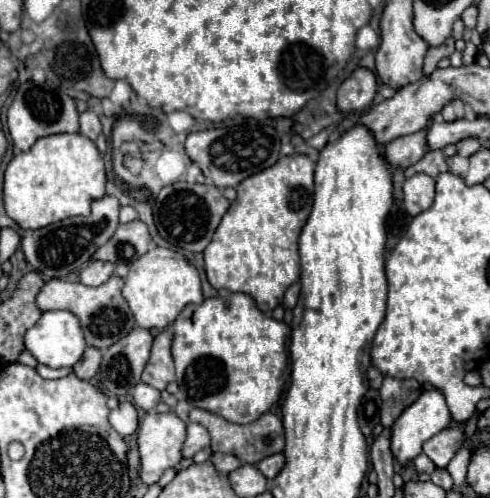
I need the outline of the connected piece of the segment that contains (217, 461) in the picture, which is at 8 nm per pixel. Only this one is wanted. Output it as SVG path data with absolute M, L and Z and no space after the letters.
M217 452L217 454L213 454L213 464L215 464L215 468L217 468L219 472L229 474L229 472L233 472L233 470L237 470L237 468L241 466L241 460L235 458L235 456L231 456L231 454L221 454L221 452Z

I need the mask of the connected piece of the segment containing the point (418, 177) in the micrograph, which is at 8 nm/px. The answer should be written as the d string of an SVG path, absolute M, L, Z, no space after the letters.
M415 174L415 176L405 180L403 192L405 192L405 198L403 198L405 210L411 216L417 216L423 210L427 210L431 206L431 202L433 202L435 178L427 176L427 174Z

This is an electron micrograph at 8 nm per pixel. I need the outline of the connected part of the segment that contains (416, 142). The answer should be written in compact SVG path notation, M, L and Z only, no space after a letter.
M425 130L403 136L393 140L385 150L383 150L383 160L391 166L391 168L401 168L407 170L409 166L413 166L415 162L419 162L423 158L423 154L427 152L427 142L425 142Z

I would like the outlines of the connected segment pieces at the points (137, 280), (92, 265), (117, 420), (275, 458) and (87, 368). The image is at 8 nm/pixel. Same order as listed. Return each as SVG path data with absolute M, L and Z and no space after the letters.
M153 246L147 254L135 258L129 266L129 274L125 278L123 296L129 302L129 308L133 312L133 318L137 326L141 328L167 328L179 312L187 304L201 304L203 292L201 292L201 280L197 268L181 254L173 252L169 248Z
M95 260L95 262L89 262L81 270L79 278L81 278L81 284L85 284L85 286L101 286L103 282L107 282L113 276L113 270L115 270L115 264Z
M121 400L119 406L115 410L111 410L109 414L109 424L121 434L121 436L129 436L137 430L139 418L137 418L137 410L131 402Z
M279 452L279 454L267 456L265 460L261 460L261 462L259 462L259 470L261 470L269 480L273 480L273 478L279 474L279 470L283 468L283 464L285 464L285 456Z
M87 348L83 358L73 366L73 374L79 376L81 380L91 380L97 370L99 370L99 364L101 364L101 352L97 348Z

